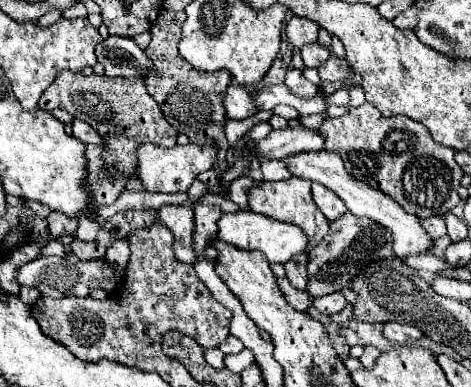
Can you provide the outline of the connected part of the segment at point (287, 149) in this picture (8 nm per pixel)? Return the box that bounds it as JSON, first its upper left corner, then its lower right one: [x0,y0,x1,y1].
[256,124,324,160]

